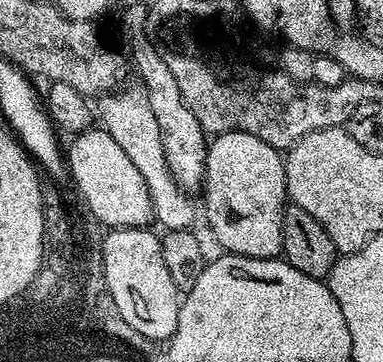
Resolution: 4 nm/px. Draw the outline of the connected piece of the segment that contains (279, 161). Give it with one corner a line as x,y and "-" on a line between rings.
249,132
214,135
207,147
201,194
211,234
226,253
250,258
282,255
281,224
289,199
287,168
280,151

